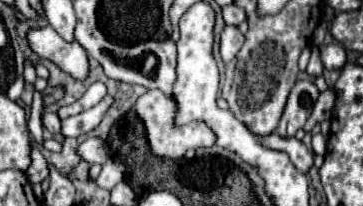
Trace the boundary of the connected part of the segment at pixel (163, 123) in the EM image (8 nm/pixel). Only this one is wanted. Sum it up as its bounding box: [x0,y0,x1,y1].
[133,89,215,159]

